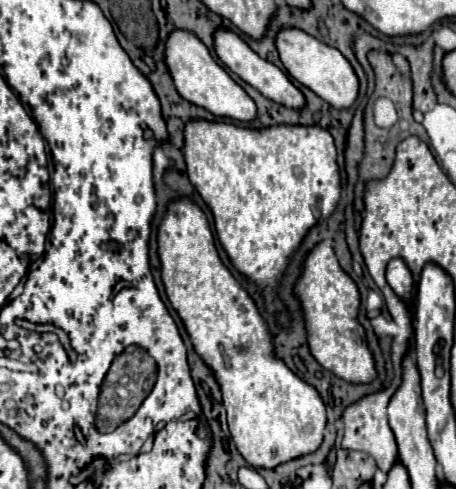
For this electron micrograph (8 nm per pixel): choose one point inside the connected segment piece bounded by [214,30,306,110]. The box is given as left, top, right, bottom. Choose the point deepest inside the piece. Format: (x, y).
(270, 81)

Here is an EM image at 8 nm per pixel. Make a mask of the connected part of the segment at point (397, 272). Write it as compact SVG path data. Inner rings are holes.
M400 258L390 260L388 270L386 270L386 280L392 286L392 290L398 296L402 296L404 300L408 300L408 306L412 306L412 296L414 296L414 290L416 290L416 282L414 282L412 274L408 272L408 266Z

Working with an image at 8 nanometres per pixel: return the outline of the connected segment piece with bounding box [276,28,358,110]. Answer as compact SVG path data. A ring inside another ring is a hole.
M286 28L284 32L280 32L276 46L278 46L284 68L302 86L310 88L332 108L344 110L354 104L354 100L358 96L358 76L340 50L316 40L314 36L308 36L306 32L300 32L298 28Z

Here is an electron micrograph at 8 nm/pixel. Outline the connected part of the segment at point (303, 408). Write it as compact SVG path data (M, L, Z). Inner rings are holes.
M188 198L170 202L168 212L158 228L158 254L162 262L166 296L182 318L186 332L194 344L194 350L216 374L216 380L222 390L224 408L228 412L232 442L236 444L242 458L254 468L276 468L294 458L316 452L324 440L326 430L326 406L318 390L300 380L282 360L274 356L266 322L262 320L248 292L222 264L204 212Z

